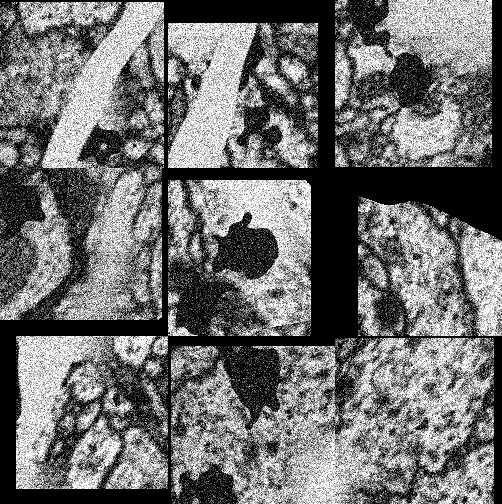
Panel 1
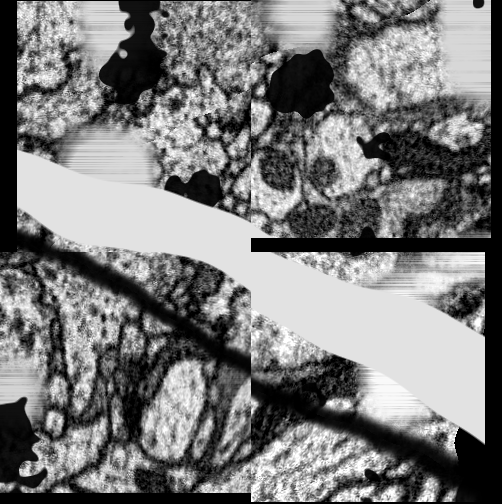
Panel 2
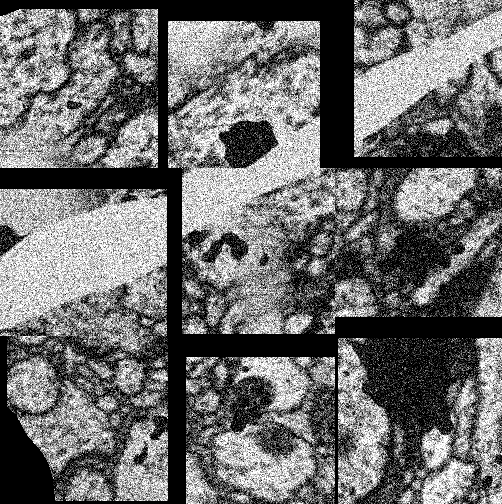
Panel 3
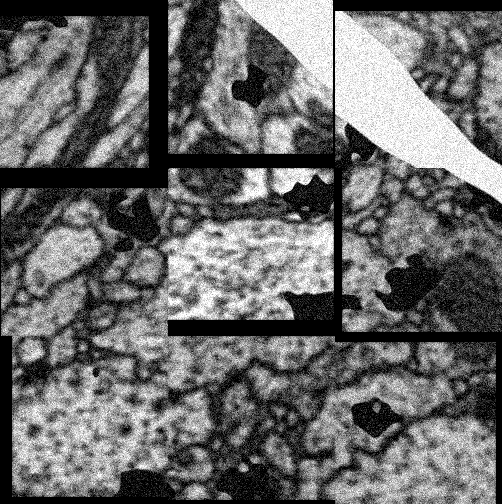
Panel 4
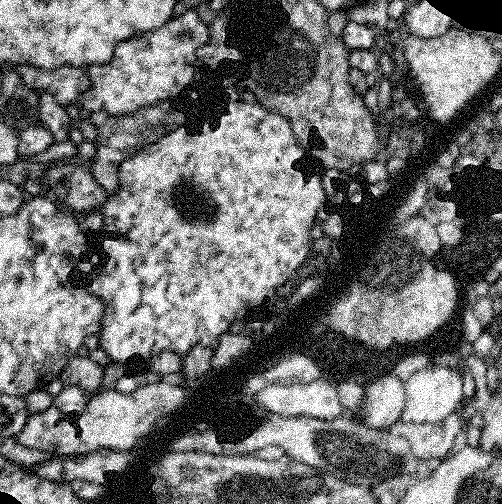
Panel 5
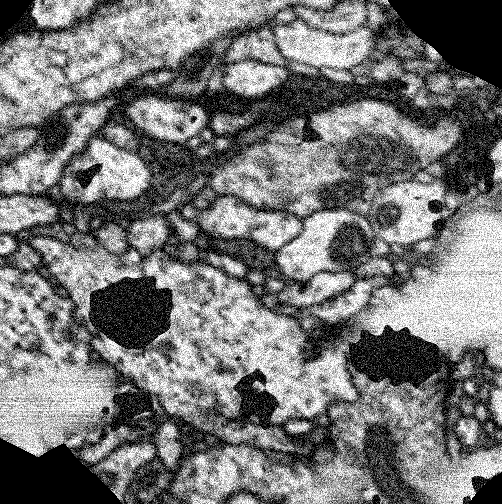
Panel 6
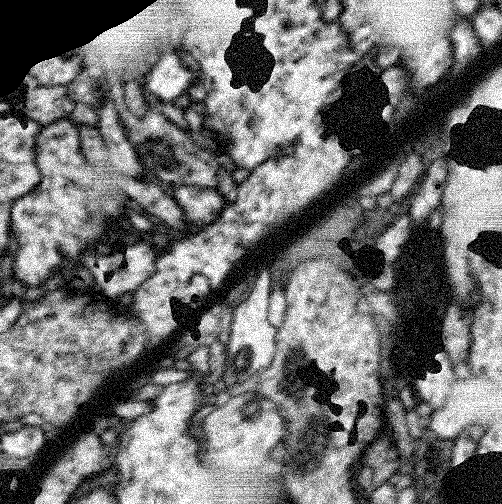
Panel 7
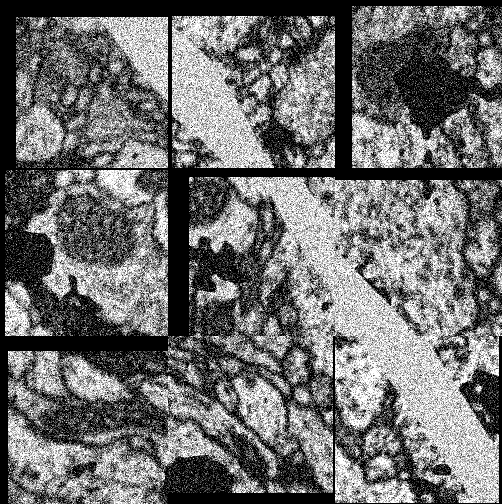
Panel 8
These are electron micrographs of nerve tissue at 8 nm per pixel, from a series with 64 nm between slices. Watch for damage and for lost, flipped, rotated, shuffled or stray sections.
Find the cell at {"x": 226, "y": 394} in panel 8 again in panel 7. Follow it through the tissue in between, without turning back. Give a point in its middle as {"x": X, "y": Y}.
{"x": 409, "y": 172}

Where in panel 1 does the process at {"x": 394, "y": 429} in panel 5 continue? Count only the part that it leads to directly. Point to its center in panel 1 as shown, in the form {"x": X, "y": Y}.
{"x": 147, "y": 224}

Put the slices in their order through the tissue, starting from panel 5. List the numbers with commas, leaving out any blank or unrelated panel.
5, 4, 8, 1, 6, 2, 3, 7

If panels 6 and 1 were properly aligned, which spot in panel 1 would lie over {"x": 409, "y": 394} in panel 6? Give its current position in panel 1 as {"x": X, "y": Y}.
{"x": 27, "y": 84}

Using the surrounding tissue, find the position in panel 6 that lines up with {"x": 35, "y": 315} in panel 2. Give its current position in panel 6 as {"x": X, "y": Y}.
{"x": 57, "y": 316}

